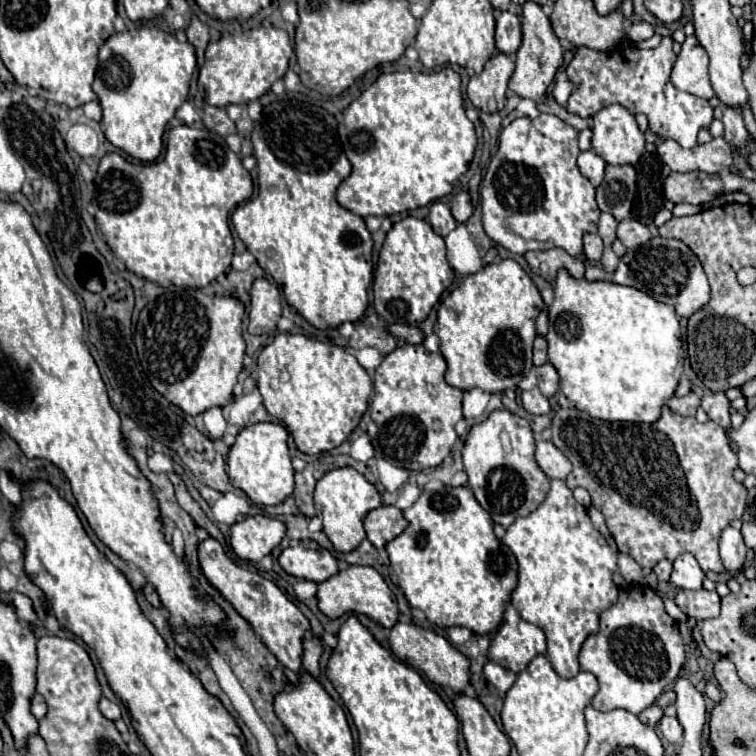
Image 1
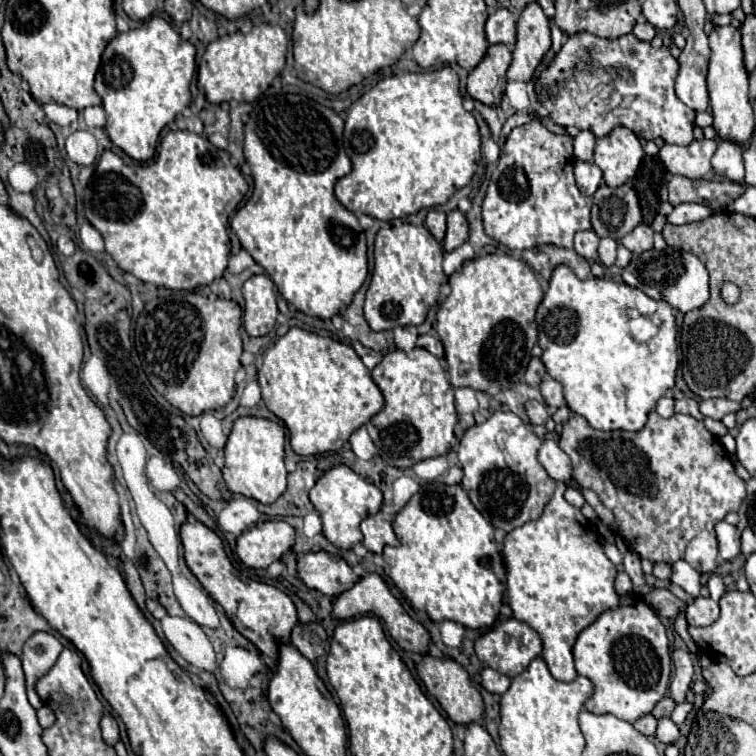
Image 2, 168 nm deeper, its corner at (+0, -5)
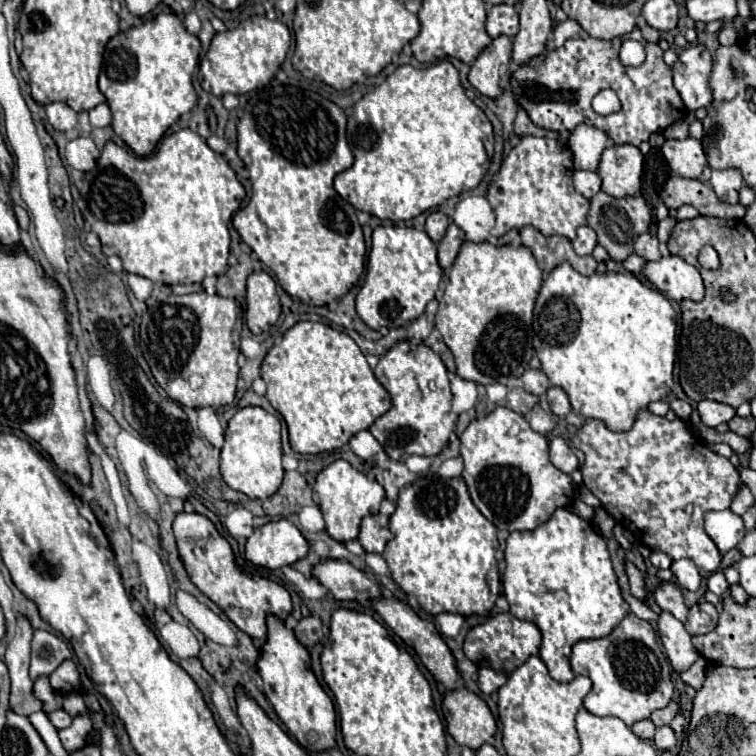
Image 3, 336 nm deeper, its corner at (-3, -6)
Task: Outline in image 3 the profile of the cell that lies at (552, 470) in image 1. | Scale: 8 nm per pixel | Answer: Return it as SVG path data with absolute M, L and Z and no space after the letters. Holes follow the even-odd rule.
M554 437L550 441L550 461L556 469L560 469L564 473L572 473L574 469L578 469L578 459L562 437Z

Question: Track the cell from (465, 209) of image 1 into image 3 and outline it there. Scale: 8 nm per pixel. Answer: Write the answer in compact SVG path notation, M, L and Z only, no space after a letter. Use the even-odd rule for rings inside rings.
M450 223L444 239L440 241L440 247L438 247L438 261L440 261L440 267L442 269L450 269L458 251L460 251L460 245L464 243L464 231L460 227L456 227L454 223Z

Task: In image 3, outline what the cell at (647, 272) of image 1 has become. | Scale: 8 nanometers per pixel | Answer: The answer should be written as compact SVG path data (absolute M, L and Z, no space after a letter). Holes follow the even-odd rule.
M676 255L662 257L654 263L646 263L644 275L660 293L666 293L668 299L704 299L704 285L698 269Z

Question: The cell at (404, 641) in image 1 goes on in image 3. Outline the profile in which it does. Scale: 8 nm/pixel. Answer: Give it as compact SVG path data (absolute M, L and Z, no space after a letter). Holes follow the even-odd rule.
M464 687L446 693L442 713L454 741L472 751L478 751L496 733L496 721L488 705Z

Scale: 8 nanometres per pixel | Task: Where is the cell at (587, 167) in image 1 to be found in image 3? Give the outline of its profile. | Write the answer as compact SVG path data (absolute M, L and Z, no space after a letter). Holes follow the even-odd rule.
M576 171L574 173L574 187L578 193L582 193L586 199L596 195L600 191L600 177L594 171Z

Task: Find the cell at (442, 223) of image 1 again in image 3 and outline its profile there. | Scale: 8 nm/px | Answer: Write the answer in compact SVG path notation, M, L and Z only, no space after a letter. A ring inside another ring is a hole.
M434 211L434 213L430 213L430 215L426 217L426 233L430 235L430 239L432 239L434 243L438 243L438 241L444 237L448 225L450 225L450 217L446 217L446 215L440 213L440 211Z

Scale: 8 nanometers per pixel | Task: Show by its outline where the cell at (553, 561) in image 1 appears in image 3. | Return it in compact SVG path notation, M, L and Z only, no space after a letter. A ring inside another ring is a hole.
M558 509L546 523L532 531L512 531L510 537L506 539L504 561L506 569L502 573L502 587L504 597L510 603L510 613L516 619L530 621L540 629L542 633L542 645L538 653L540 659L546 663L550 675L556 681L568 683L570 679L574 679L568 661L572 645L582 639L600 639L610 635L612 629L620 625L620 621L630 611L628 603L622 599L618 577L614 573L604 537L594 529L592 523L580 519L576 513L568 509Z

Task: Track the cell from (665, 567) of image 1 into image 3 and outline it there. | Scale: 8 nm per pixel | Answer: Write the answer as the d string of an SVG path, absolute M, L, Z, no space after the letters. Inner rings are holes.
M652 551L650 561L652 561L652 565L654 565L656 569L668 569L670 563L672 563L672 559L670 559L666 553L662 553L662 551Z

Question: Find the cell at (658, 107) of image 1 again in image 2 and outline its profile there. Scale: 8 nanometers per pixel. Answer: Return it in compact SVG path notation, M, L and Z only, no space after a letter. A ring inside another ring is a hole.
M635 36L631 42L635 42L635 76L631 76L631 72L625 68L611 72L589 72L585 66L581 66L573 72L573 78L555 92L553 98L547 98L537 86L539 100L549 110L553 122L565 128L575 126L579 130L591 130L601 138L607 136L617 124L623 124L647 140L663 138L671 144L689 146L695 140L693 128L697 112L675 96L673 76L679 70L677 60L669 54L667 46L653 48L649 42L635 40Z

